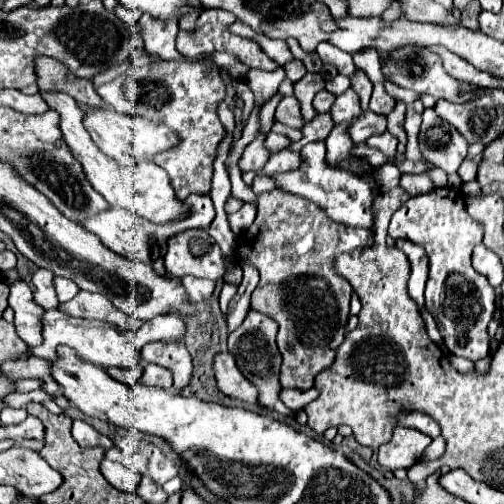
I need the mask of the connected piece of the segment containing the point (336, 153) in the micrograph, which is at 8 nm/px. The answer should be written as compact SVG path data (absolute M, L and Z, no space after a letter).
M341 123L335 125L333 131L329 133L329 137L325 139L325 147L327 147L327 161L331 161L333 165L353 157L351 149L355 147L353 143L349 143L349 137L345 135L345 127L349 127L349 123Z

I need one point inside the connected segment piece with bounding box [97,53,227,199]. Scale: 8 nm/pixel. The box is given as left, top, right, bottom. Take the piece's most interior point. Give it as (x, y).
(178, 93)

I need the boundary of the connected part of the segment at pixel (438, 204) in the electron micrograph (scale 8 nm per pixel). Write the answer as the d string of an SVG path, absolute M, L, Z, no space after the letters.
M441 187L441 189L433 189L425 195L415 195L415 199L409 199L409 203L401 205L395 211L391 225L389 225L389 235L393 239L409 239L417 245L423 245L423 249L427 251L429 281L427 281L427 289L425 289L425 307L435 315L435 321L437 321L437 327L445 341L445 347L453 355L461 355L471 361L487 357L489 355L487 325L495 311L495 291L489 285L489 281L471 267L471 253L473 253L473 247L483 241L483 227L481 227L481 223L471 219L469 213L465 211L465 201L461 197L461 191L453 189L453 187Z

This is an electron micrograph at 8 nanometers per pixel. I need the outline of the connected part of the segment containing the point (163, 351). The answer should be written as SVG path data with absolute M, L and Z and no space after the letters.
M155 341L155 343L149 343L141 351L141 359L173 371L173 379L175 379L177 389L185 387L191 379L191 369L193 369L191 355L187 353L183 341L169 341L169 343L167 341Z

